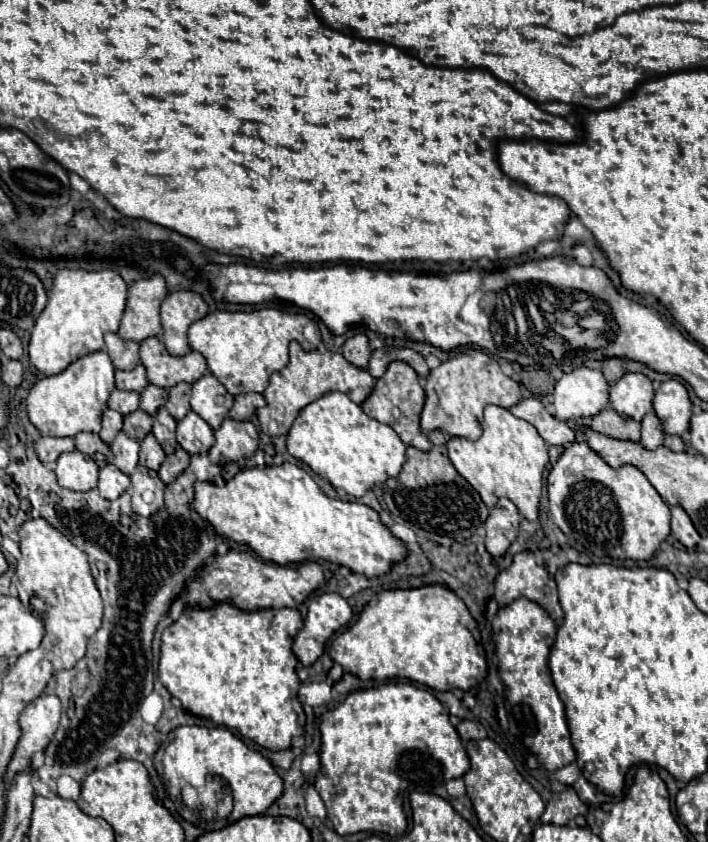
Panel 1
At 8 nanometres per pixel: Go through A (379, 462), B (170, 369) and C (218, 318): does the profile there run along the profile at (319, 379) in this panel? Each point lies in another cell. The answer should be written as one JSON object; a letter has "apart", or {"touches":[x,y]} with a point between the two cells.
{"A":{"touches":[320,397]},"B":"apart","C":{"touches":[289,359]}}

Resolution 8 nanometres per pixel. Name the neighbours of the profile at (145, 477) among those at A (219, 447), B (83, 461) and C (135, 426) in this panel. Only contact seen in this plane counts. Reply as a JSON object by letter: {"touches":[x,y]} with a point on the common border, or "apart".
{"A":"apart","B":"apart","C":"apart"}

